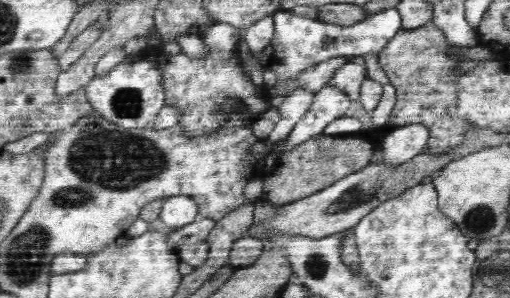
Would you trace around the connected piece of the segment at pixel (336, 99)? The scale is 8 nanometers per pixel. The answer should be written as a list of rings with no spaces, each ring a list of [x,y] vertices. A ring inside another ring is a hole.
[[[323,87],[313,98],[308,113],[304,113],[304,117],[289,133],[281,153],[286,153],[286,151],[294,149],[296,145],[300,145],[301,142],[322,134],[329,123],[338,119],[338,116],[344,116],[351,103],[351,98],[338,87]]]

